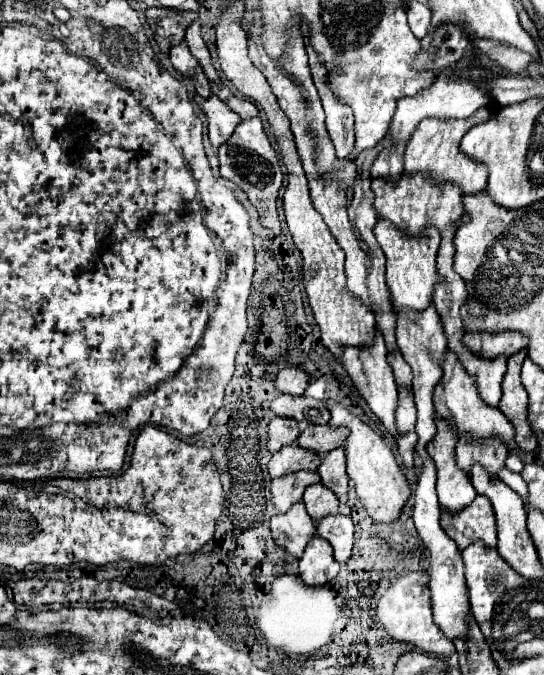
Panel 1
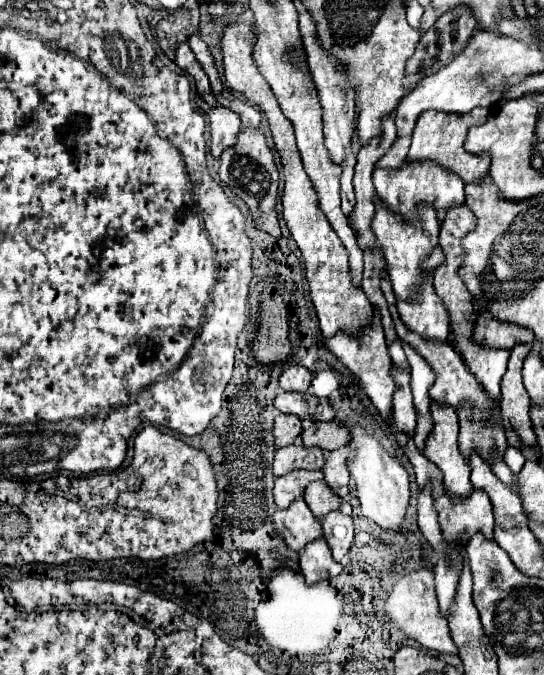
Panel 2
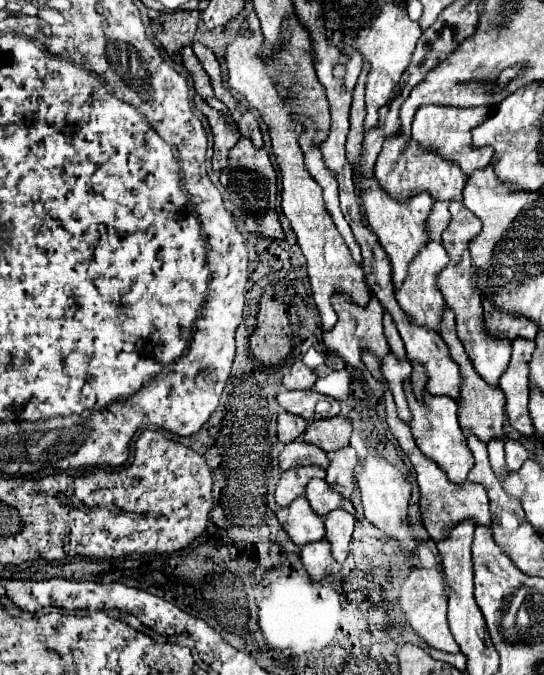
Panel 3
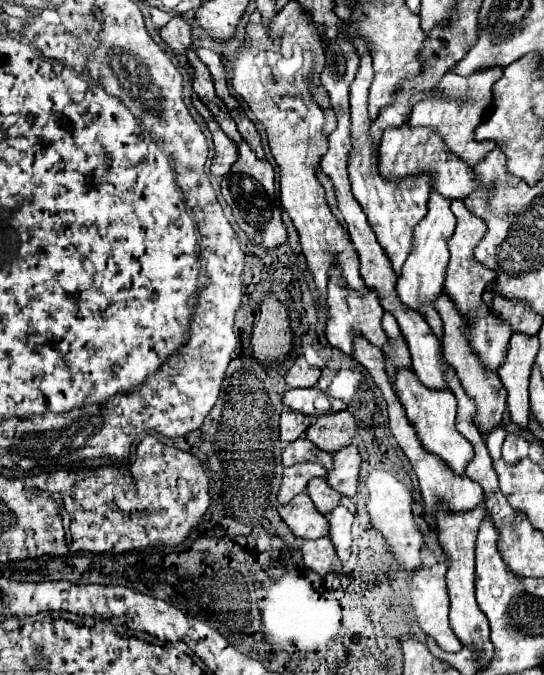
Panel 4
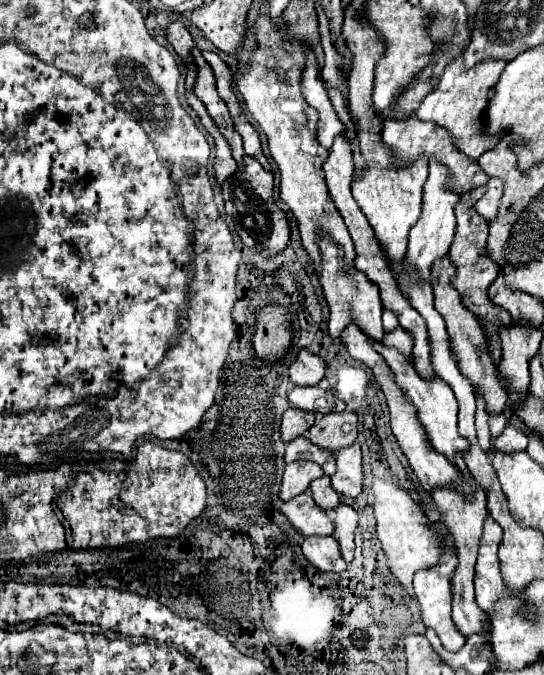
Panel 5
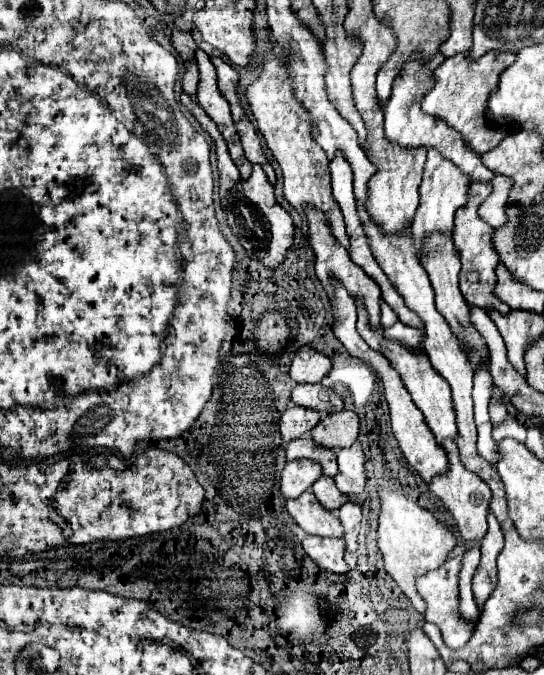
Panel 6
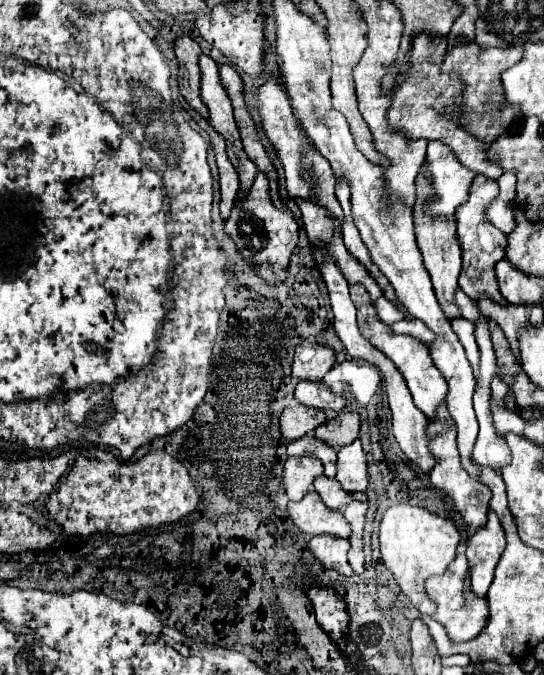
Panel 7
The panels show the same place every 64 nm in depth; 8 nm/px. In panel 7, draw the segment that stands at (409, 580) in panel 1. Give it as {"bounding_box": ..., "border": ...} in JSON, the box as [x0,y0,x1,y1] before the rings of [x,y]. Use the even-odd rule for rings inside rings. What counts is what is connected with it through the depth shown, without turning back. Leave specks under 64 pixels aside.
{"bounding_box":[426,554,488,642],"border":[[[458,554],[444,574],[432,576],[430,580],[426,580],[428,596],[432,596],[432,600],[438,606],[434,620],[444,624],[452,642],[468,642],[476,638],[484,630],[488,620],[488,600],[484,596],[482,598],[476,596],[470,588],[466,588],[466,576],[468,576],[468,560],[464,554]]]}

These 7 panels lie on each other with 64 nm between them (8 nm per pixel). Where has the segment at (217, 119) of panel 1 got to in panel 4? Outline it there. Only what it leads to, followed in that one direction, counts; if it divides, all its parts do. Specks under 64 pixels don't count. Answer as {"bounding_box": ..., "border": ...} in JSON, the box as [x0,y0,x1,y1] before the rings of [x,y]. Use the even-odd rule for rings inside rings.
{"bounding_box":[192,96,238,176],"border":[[[198,96],[192,98],[192,104],[194,104],[194,108],[200,112],[200,116],[204,118],[204,122],[206,122],[210,134],[212,134],[212,140],[214,140],[214,150],[216,150],[216,154],[214,154],[210,172],[212,172],[214,176],[226,176],[226,174],[230,172],[232,164],[234,164],[236,158],[238,158],[238,156],[236,156],[238,148],[236,148],[236,144],[232,144],[232,140],[228,140],[228,136],[222,134],[222,130],[220,130],[220,126],[216,124],[212,112],[206,108],[206,104],[202,104],[202,102],[198,100]]]}

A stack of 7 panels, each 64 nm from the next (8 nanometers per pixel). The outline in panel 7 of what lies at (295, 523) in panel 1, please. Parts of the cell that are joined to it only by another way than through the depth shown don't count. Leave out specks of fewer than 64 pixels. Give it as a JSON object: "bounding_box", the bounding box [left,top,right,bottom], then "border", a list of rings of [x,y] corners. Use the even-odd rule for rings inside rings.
{"bounding_box":[288,492,352,538],"border":[[[308,492],[300,502],[288,502],[288,516],[306,534],[332,534],[350,538],[352,528],[338,510],[330,510],[316,492]]]}

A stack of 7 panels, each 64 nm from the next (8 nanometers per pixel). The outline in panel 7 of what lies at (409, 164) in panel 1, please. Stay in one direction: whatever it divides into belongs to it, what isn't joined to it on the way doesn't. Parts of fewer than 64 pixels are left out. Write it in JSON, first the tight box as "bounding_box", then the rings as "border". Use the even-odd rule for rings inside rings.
{"bounding_box":[442,40,524,144],"border":[[[462,40],[444,58],[442,72],[458,72],[462,76],[462,80],[466,82],[460,122],[464,128],[468,128],[468,132],[472,132],[476,138],[484,140],[486,144],[496,142],[518,114],[518,106],[510,106],[510,104],[500,106],[500,104],[504,104],[504,88],[502,88],[500,74],[502,74],[502,70],[514,66],[522,58],[522,54],[524,54],[522,46],[480,48],[476,42]]]}

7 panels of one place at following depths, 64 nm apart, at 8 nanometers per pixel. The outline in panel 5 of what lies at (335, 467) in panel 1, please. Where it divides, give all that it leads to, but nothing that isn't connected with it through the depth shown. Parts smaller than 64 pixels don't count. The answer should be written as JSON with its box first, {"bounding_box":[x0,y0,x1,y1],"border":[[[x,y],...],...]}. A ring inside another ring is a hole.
{"bounding_box":[332,442,362,498],"border":[[[354,442],[348,448],[336,452],[338,470],[332,476],[332,486],[342,496],[356,498],[362,492],[362,454],[360,444]]]}

